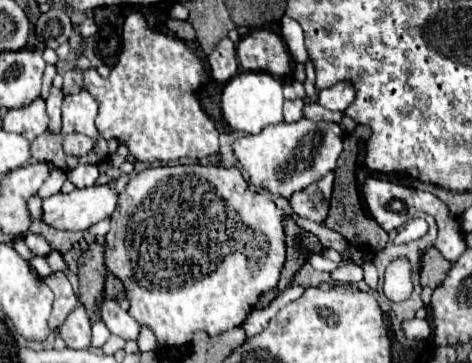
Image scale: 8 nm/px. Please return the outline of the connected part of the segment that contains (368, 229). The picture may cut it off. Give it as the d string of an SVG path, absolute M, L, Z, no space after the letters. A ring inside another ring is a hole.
M358 125L356 131L346 133L346 137L344 137L344 151L342 151L342 157L338 157L338 165L336 165L336 169L334 169L336 181L334 181L334 193L332 193L332 201L330 201L330 213L328 213L328 219L326 219L326 227L338 231L346 241L356 243L360 249L368 247L368 249L372 249L374 253L378 253L380 249L384 249L388 235L378 227L378 223L374 223L374 221L364 213L364 207L362 207L362 203L360 203L360 195L358 195L358 189L356 189L356 175L354 175L354 173L356 173L358 147L356 147L356 143L352 143L352 141L362 141L362 135L364 135L366 131L368 131L368 129L364 129L362 125Z

